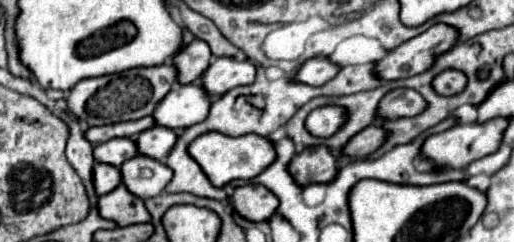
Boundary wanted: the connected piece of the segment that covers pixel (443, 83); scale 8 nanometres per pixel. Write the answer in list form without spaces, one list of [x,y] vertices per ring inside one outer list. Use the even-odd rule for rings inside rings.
[[[443,70],[431,82],[433,90],[439,96],[455,96],[465,88],[465,84],[467,84],[467,78],[459,70]]]

